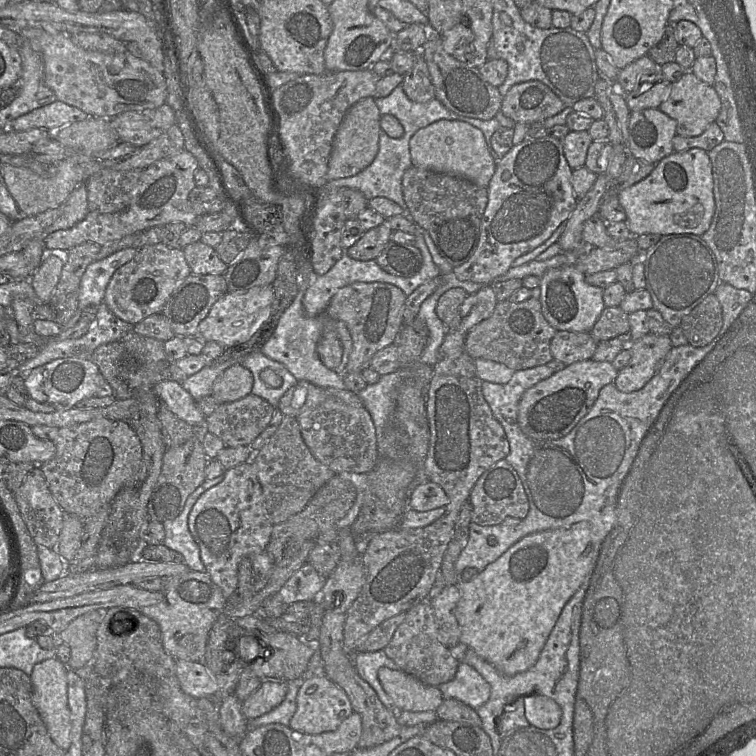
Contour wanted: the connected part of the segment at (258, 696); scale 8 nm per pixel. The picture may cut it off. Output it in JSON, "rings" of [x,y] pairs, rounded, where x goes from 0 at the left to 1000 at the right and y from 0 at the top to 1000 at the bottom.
{"rings":[[[347,901],[341,911],[320,929],[321,947],[329,951],[344,948],[366,935],[377,925],[381,901]]]}

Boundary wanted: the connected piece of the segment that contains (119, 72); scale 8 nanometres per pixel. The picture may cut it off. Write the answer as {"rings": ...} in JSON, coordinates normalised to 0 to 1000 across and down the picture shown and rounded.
{"rings":[[[34,36],[25,45],[38,54],[45,67],[54,73],[60,110],[70,119],[75,132],[99,140],[118,153],[149,156],[168,147],[208,144],[220,136],[221,111],[216,95],[200,87],[190,78],[177,75],[168,66],[155,71],[114,66],[97,57],[94,45],[63,42],[57,37]]]}

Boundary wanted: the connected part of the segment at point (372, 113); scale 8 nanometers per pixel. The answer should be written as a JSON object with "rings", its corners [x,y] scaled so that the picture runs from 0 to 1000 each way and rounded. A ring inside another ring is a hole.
{"rings":[[[493,128],[479,130],[462,143],[442,181],[433,239],[468,233],[493,214],[501,198],[504,153]]]}

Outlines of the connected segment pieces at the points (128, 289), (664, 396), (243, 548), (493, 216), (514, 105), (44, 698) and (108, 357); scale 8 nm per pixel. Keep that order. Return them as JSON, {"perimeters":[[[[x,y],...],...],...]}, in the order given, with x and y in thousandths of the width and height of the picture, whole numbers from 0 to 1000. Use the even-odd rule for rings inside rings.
{"perimeters":[[[[216,320],[194,324],[153,357],[140,381],[138,399],[152,418],[180,430],[198,417],[213,414],[230,384],[253,362],[242,328],[228,328]]],[[[951,374],[944,389],[955,407],[955,433],[944,450],[930,459],[911,455],[890,459],[866,496],[844,517],[825,520],[812,508],[800,509],[779,545],[743,579],[705,582],[690,571],[685,560],[685,537],[690,522],[734,493],[724,483],[681,491],[668,508],[636,505],[638,521],[652,550],[667,567],[671,579],[668,608],[690,636],[700,661],[700,677],[688,693],[677,697],[635,696],[624,690],[618,718],[602,745],[604,759],[615,751],[628,751],[636,757],[697,708],[750,698],[770,689],[782,696],[784,726],[791,737],[799,713],[815,693],[817,653],[851,579],[884,526],[967,435],[996,393],[987,382],[976,382],[962,374]]],[[[333,607],[299,622],[295,635],[269,652],[257,667],[249,685],[250,702],[263,722],[271,755],[299,792],[315,776],[316,743],[323,737],[352,729],[361,696]]],[[[718,181],[694,184],[664,209],[657,212],[656,225],[646,250],[646,269],[636,288],[634,317],[626,337],[611,351],[599,353],[599,362],[608,372],[649,377],[667,364],[679,345],[721,320],[731,307],[747,295],[759,279],[765,263],[755,243],[757,224],[745,201],[742,184]]],[[[701,106],[679,112],[664,128],[661,147],[683,163],[704,164],[741,149],[749,139],[721,111]]],[[[69,870],[45,880],[40,898],[42,902],[42,930],[57,952],[69,980],[85,993],[94,984],[94,955],[90,935],[90,882],[77,872]]],[[[179,438],[164,443],[157,451],[136,455],[120,467],[132,495],[142,503],[155,528],[177,525],[177,516],[185,511],[202,511],[212,504],[231,504],[241,508],[246,496],[234,485],[233,478],[217,464],[217,452],[181,442]],[[168,479],[173,484],[164,484]]]]}

